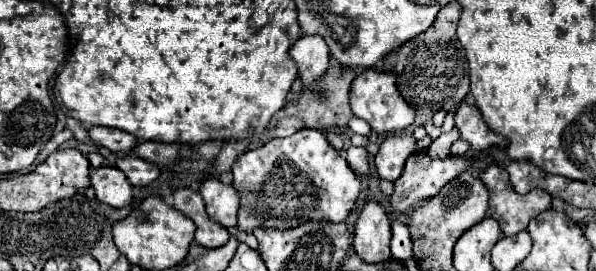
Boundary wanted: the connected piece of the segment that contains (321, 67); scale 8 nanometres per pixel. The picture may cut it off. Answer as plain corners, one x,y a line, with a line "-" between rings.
304,34
300,36
294,46
290,48
290,56
298,66
298,72
302,76
302,84
308,90
314,90
314,86
324,78
328,70
328,56
330,50
322,36
318,34

